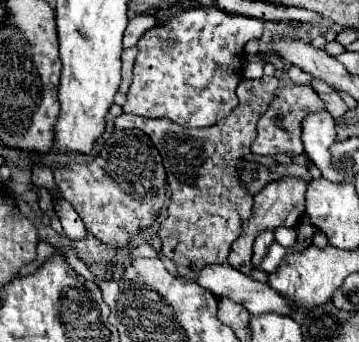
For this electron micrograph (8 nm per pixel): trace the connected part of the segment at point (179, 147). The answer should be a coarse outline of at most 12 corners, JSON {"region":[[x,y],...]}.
{"region":[[241,80],[211,128],[119,114],[157,146],[163,254],[223,264],[253,196],[237,168],[279,80]]}

